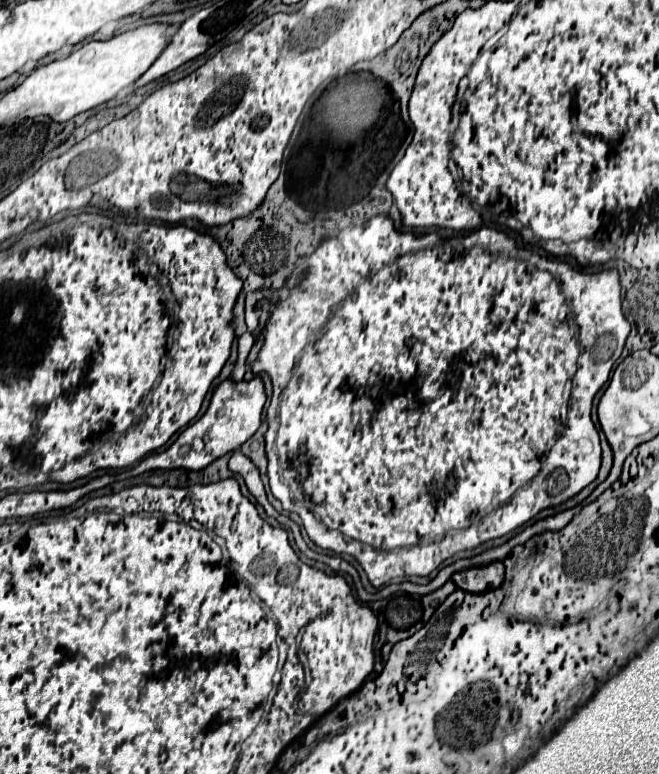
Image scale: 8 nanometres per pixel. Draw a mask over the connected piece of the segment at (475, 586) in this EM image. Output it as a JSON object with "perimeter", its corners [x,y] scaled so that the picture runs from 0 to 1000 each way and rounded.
{"perimeter":[[[751,725],[751,727],[739,730],[739,733],[697,738],[697,740],[687,743],[687,751],[690,751],[690,756],[700,764],[715,764],[715,766],[727,769],[733,764],[754,761],[763,753],[763,743],[766,743],[763,727],[760,725]]]}

